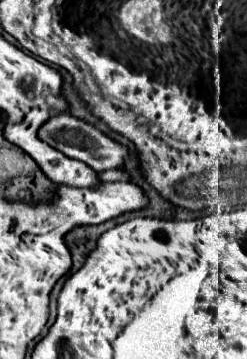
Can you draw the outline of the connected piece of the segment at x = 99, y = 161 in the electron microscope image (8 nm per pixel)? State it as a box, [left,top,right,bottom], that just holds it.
[38,113,126,171]

